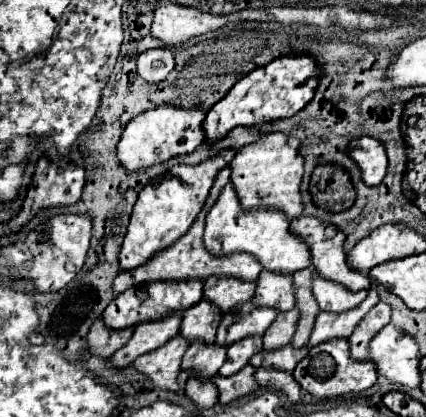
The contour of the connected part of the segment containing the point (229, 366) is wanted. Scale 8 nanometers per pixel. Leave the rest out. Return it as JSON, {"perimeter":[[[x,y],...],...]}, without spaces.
{"perimeter":[[[248,336],[244,340],[238,340],[236,344],[228,346],[228,358],[224,362],[224,366],[220,368],[220,376],[232,376],[236,372],[240,372],[248,360],[258,354],[262,350],[262,336]]]}

